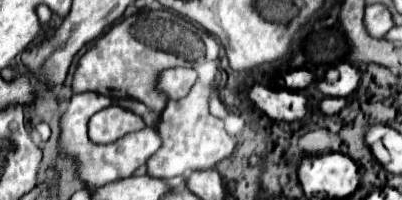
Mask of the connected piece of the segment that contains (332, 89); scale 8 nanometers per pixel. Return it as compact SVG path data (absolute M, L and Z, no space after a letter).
M341 63L337 69L339 79L335 83L319 83L319 91L329 97L349 97L357 89L357 83L361 83L361 73L357 73L357 67L351 63Z

